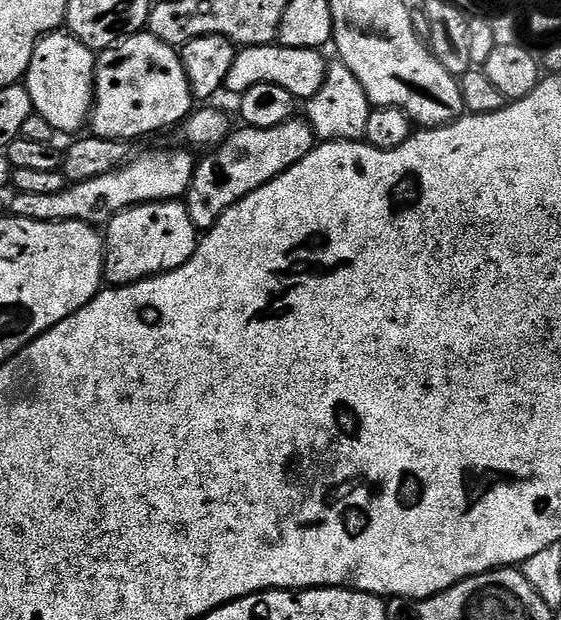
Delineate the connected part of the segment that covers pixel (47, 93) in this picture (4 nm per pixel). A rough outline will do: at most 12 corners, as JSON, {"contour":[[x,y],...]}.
{"contour":[[67,30],[34,46],[22,83],[53,133],[85,131],[97,53]]}

